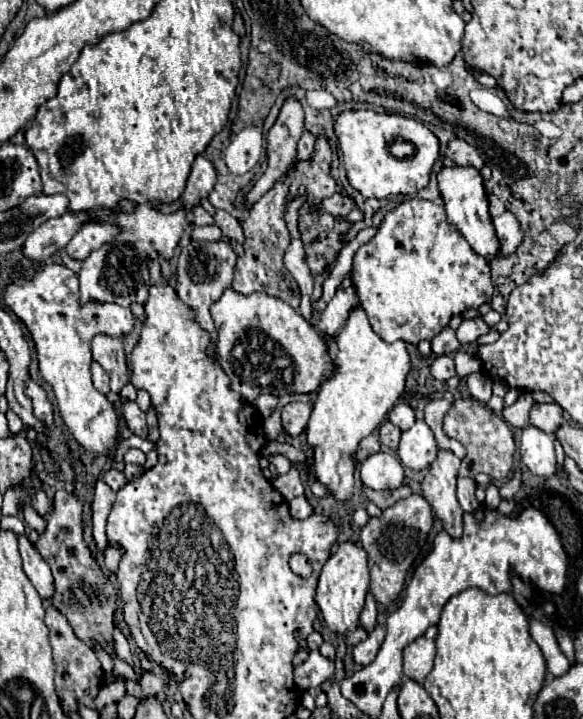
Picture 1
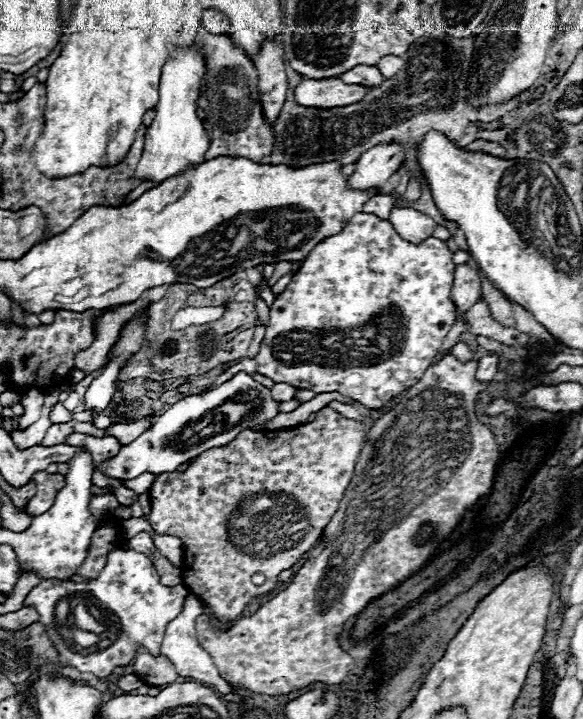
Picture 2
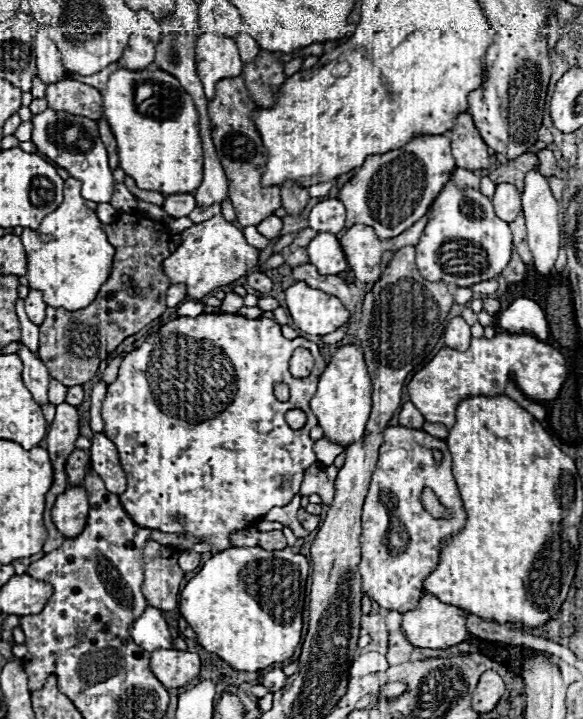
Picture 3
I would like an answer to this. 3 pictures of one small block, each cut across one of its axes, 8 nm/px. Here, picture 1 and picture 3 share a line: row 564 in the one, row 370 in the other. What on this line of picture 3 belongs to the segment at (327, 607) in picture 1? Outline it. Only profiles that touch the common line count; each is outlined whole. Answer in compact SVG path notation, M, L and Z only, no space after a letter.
M356 344L338 346L332 354L330 364L320 376L316 394L310 400L312 412L316 414L326 438L330 438L340 446L348 446L350 442L356 442L358 438L362 438L364 426L372 408L370 390L372 390L372 382L366 370L362 348Z

